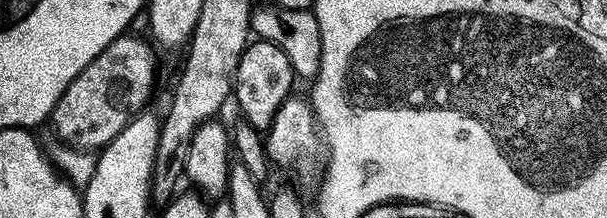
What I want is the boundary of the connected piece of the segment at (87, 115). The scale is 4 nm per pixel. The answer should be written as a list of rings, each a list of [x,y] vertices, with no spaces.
[[[137,34],[117,36],[74,78],[71,86],[63,90],[53,108],[51,125],[65,139],[62,141],[66,145],[82,150],[100,150],[148,105],[145,103],[153,92],[153,67],[157,64],[157,56],[153,53],[154,45],[143,39]]]

